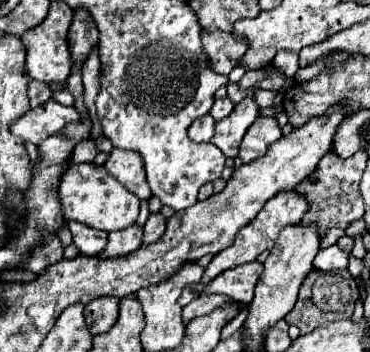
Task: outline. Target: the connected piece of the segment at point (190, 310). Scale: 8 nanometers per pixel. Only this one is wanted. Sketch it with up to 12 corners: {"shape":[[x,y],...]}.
{"shape":[[205,294],[183,308],[183,322],[207,316],[217,308],[235,304],[243,302],[225,294]]}

